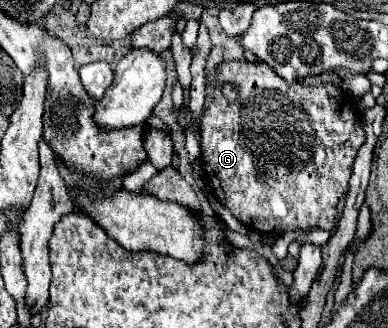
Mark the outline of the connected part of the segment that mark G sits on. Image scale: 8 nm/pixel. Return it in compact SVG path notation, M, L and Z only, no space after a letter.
M224 62L220 66L222 74L220 74L220 80L216 84L216 88L228 78L230 82L238 84L242 88L242 96L238 96L238 100L234 104L228 104L226 98L216 90L214 92L214 102L206 108L204 112L204 118L202 118L202 168L206 172L206 178L208 182L212 184L212 190L216 194L216 198L248 228L248 230L258 230L262 234L272 234L272 236L280 236L288 230L312 230L312 228L322 228L322 230L334 230L336 226L336 206L338 206L338 200L348 192L348 180L350 180L350 174L352 174L352 164L354 164L354 158L360 150L360 146L364 144L366 140L366 134L364 134L364 128L362 128L362 120L360 116L356 114L354 110L354 104L352 104L352 98L342 92L342 88L338 86L328 86L328 84L318 84L318 86L302 86L298 82L292 82L292 84L286 84L286 80L282 80L282 76L278 76L268 64L264 62Z

